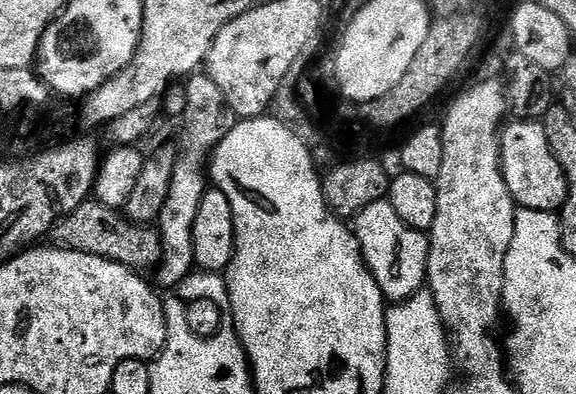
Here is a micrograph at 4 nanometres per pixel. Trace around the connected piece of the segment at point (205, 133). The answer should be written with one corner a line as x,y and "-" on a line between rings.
198,72
187,79
185,89
185,112
180,116
182,134
181,152
173,172
172,188
169,189
167,203
157,220
156,226
162,242
162,264
157,269
157,285
161,289
172,289
182,283
194,270
194,249
192,248
192,227
196,222
200,200
208,189
206,163
220,140
228,136
238,121
231,111
216,82
204,72

